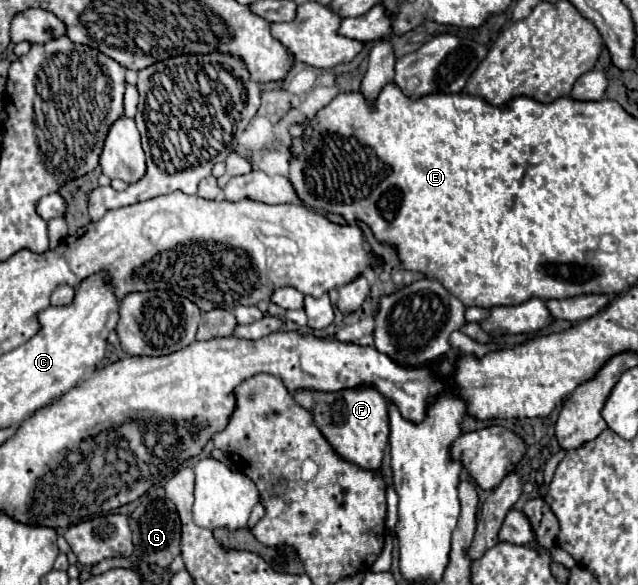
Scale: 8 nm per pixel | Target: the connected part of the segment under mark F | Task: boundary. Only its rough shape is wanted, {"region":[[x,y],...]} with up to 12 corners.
{"region":[[373,385],[295,389],[341,457],[379,469],[387,399]]}

